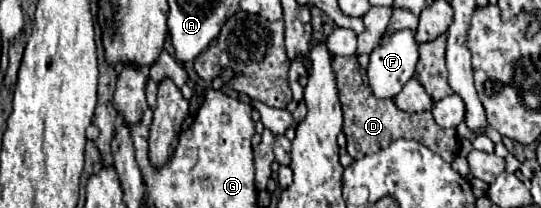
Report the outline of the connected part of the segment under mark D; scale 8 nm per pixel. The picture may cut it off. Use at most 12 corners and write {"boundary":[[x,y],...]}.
{"boundary":[[334,56],[348,154],[412,138],[452,162],[456,128],[376,98],[356,56]]}

